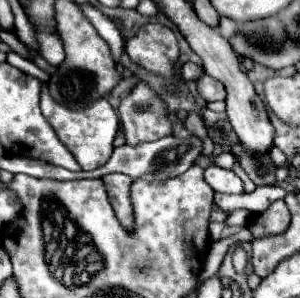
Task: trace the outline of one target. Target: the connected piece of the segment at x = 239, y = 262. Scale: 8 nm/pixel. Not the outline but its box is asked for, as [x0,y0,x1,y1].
[232,246,248,274]

